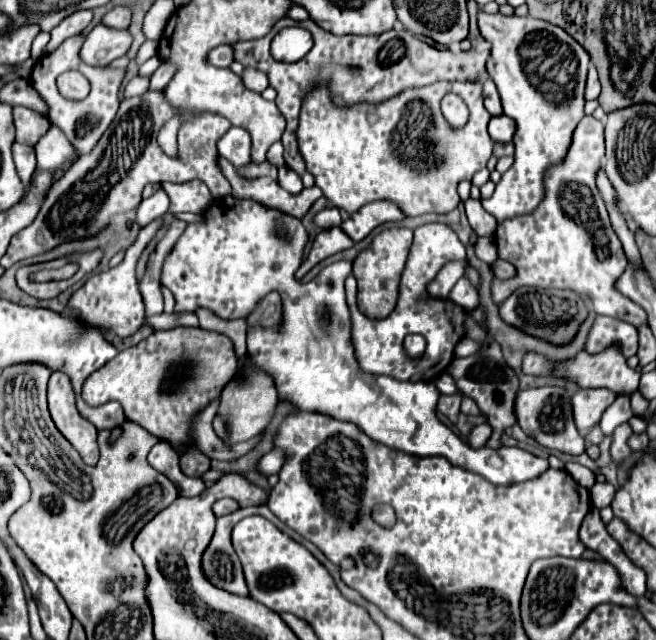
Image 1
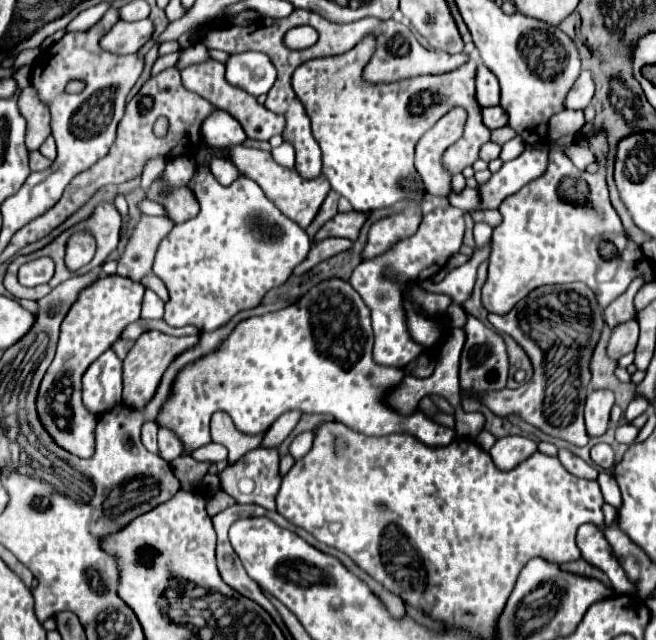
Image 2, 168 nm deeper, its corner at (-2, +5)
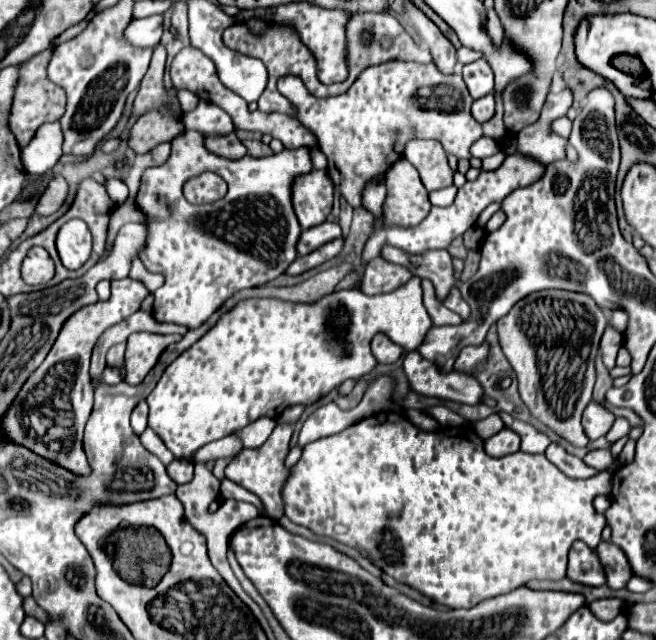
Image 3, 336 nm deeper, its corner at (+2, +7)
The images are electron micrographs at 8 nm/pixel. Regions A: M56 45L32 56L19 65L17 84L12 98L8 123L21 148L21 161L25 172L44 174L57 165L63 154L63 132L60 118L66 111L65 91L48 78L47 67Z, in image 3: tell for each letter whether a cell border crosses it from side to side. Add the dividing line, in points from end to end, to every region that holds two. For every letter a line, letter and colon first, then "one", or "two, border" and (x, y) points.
A: two, border (58, 122), (44, 122), (35, 131), (33, 137), (21, 148)

